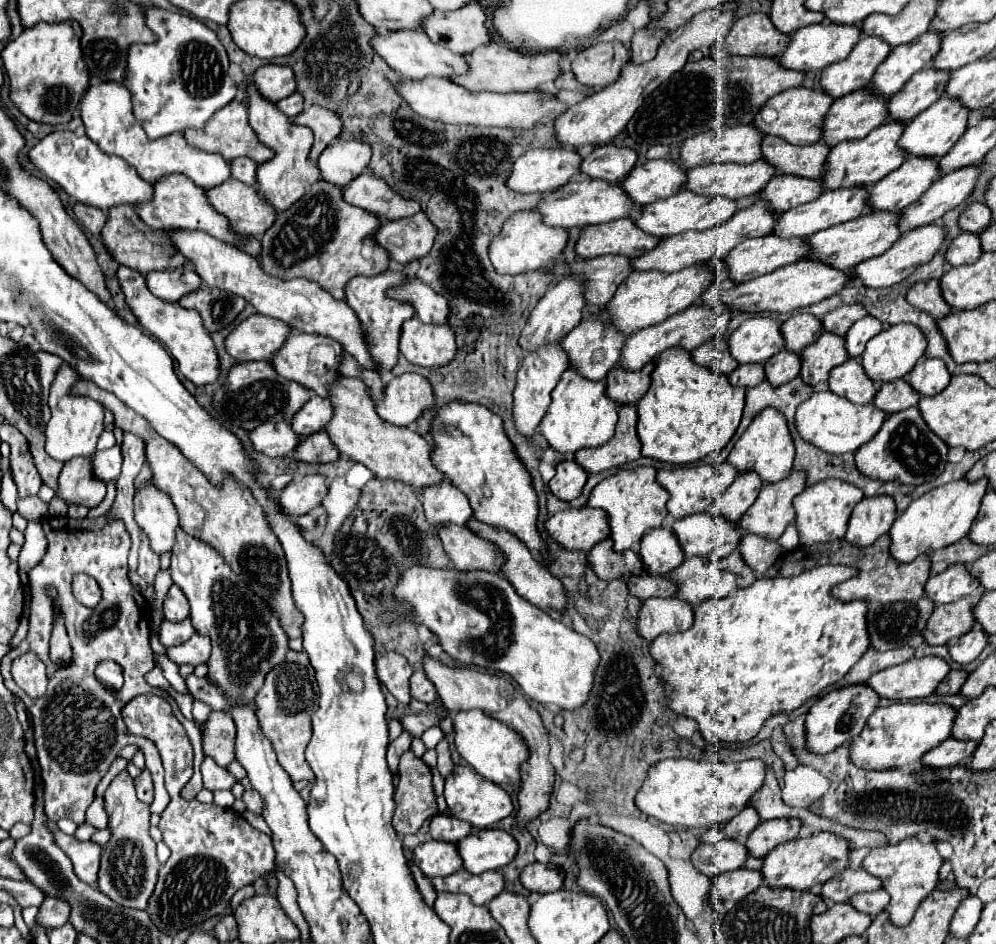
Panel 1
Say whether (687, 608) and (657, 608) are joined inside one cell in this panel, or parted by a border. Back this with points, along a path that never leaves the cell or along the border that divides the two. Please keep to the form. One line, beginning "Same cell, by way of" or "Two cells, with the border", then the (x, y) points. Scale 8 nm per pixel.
Same cell, by way of (677, 609)

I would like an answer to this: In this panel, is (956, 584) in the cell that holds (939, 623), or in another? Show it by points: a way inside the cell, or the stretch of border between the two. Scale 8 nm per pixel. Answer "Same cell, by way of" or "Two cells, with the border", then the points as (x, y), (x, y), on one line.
Two cells, with the border (936, 606), (952, 603), (958, 601), (959, 599), (962, 599), (963, 597), (967, 597), (967, 595), (974, 595), (975, 593), (981, 591)

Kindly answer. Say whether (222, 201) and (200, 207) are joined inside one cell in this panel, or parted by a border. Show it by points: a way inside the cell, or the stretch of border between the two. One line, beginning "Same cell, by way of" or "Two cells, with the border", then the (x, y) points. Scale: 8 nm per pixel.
Two cells, with the border (206, 190), (206, 196), (211, 202), (212, 208), (228, 217), (232, 225), (232, 232), (260, 238)

